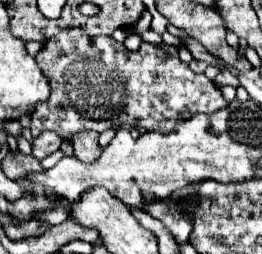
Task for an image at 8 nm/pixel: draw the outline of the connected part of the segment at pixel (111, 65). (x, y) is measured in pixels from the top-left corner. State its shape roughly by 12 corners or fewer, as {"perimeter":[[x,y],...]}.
{"perimeter":[[64,30],[36,56],[52,86],[32,136],[88,122],[170,132],[220,88],[178,48]]}

